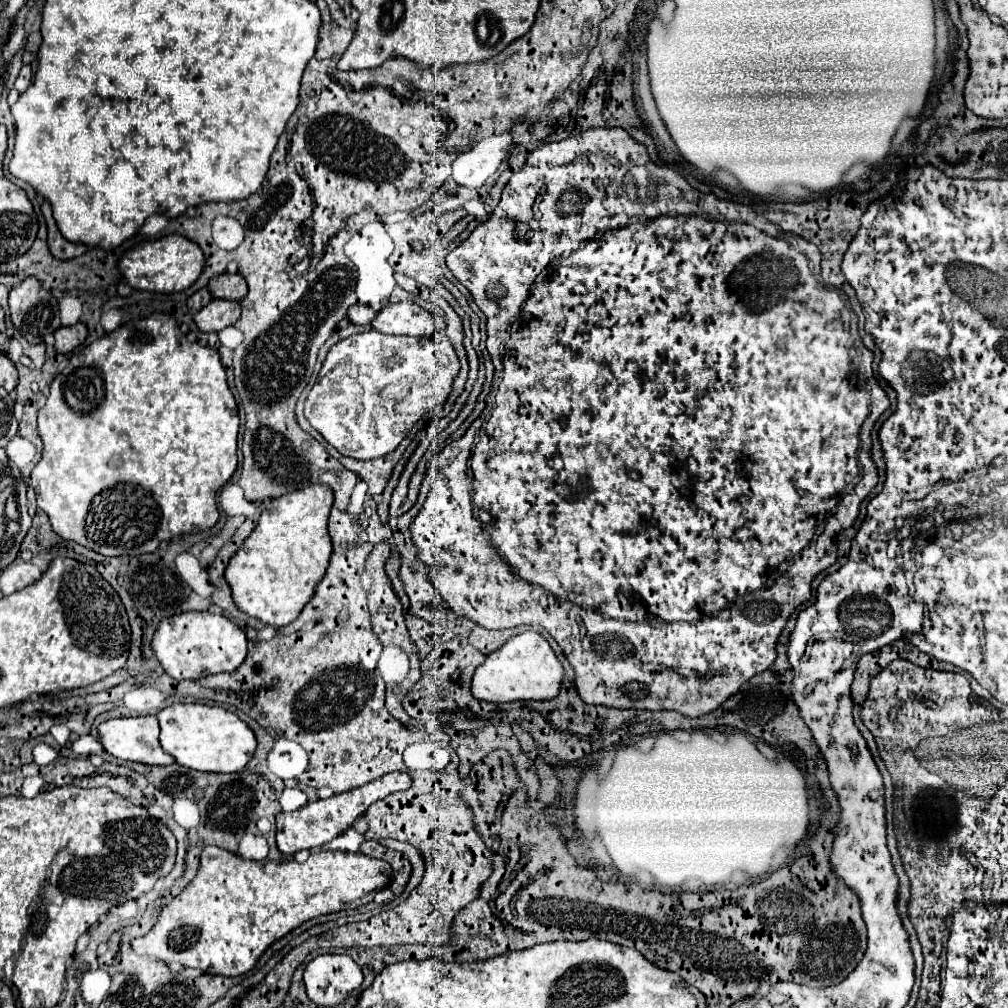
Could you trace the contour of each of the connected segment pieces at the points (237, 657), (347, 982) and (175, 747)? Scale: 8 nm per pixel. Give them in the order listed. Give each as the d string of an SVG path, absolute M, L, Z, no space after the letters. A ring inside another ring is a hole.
M186 611L166 617L158 623L158 629L152 637L152 651L170 677L200 679L206 675L238 669L246 659L248 641L244 631L224 615L210 611Z
M326 953L314 957L304 971L306 993L316 1005L336 1007L360 987L364 981L362 969L350 955Z
M178 703L164 707L158 713L160 745L166 753L174 755L176 763L196 771L234 773L242 771L252 759L256 737L252 729L232 711L222 707L208 707L200 703Z

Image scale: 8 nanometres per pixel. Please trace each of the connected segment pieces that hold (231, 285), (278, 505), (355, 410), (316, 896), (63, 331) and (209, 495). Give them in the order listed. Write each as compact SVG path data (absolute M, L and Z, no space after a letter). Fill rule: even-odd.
M222 273L222 275L216 275L210 279L208 283L210 291L214 297L218 299L230 299L230 301L242 301L246 297L246 281L240 273Z
M318 483L264 503L260 521L256 523L248 539L240 545L240 549L234 553L234 557L228 561L224 573L232 589L232 599L240 611L274 627L288 625L300 615L304 605L312 599L318 581L324 577L332 555L332 541L328 535L328 515L332 509L332 499L332 489Z
M364 331L338 341L328 351L304 413L342 455L384 457L400 445L422 415L446 403L458 371L460 361L446 335L408 337Z
M206 847L200 855L200 867L196 877L178 893L160 913L156 925L142 937L132 941L132 949L138 955L156 957L164 963L180 963L184 967L202 969L206 973L236 977L248 973L258 957L280 937L294 927L318 915L336 913L344 909L356 909L374 899L374 893L390 883L392 869L382 859L372 859L362 853L346 851L314 851L304 863L290 861L246 861L226 849Z
M76 323L76 325L70 325L70 327L60 327L56 333L54 333L54 349L58 353L72 353L76 347L80 347L84 343L88 335L88 329L84 323Z
M152 313L144 319L134 319L120 325L116 331L96 339L78 353L74 353L68 365L50 383L46 403L40 407L38 431L44 443L42 459L32 469L32 487L36 491L38 507L50 517L52 529L66 541L76 541L102 555L140 555L158 549L160 541L170 541L182 533L194 533L214 527L220 513L216 505L216 493L236 471L236 435L238 435L238 407L232 391L226 383L226 371L220 363L220 355L212 347L192 343L180 331L176 319L170 313Z

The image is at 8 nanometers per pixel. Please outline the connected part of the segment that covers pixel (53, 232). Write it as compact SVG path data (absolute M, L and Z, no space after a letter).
M44 201L42 205L42 211L44 211L44 219L46 219L46 225L48 225L48 245L50 245L50 251L56 259L74 259L78 255L82 255L86 251L86 245L82 243L72 243L68 239L62 237L54 217L52 217L52 207L48 201Z

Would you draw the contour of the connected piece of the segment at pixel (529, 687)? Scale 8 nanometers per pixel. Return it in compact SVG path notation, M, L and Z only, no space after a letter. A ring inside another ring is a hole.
M524 631L508 639L500 649L486 655L486 661L474 671L472 695L482 701L508 703L508 701L544 701L554 699L562 683L562 665L556 659L548 641L536 631Z

